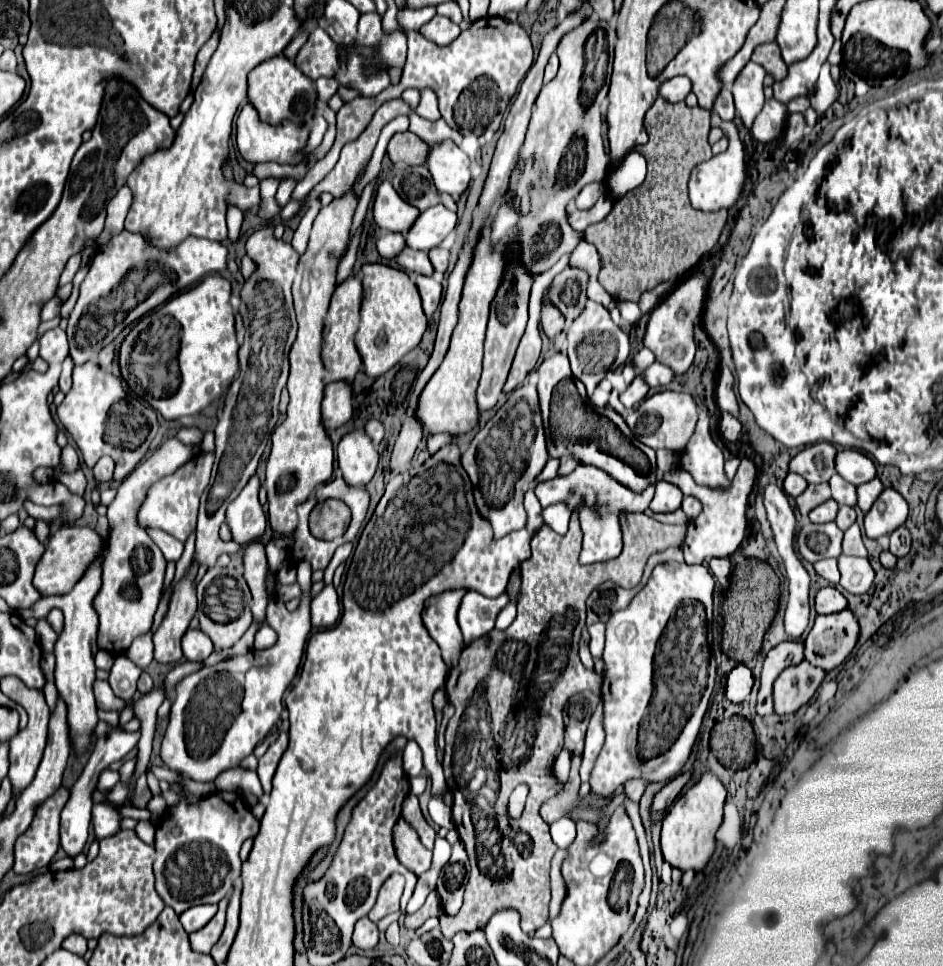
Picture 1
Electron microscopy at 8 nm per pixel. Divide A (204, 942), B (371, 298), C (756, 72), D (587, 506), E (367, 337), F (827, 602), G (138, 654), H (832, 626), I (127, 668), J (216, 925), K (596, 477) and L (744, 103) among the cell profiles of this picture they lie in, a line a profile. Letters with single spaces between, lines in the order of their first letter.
A J
B E
C L
D K
F
G
H
I

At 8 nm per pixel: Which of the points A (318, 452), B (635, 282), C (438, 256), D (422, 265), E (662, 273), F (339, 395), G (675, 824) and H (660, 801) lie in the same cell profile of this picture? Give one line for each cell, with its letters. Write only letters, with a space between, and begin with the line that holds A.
A
B E
C
D
F
G
H

